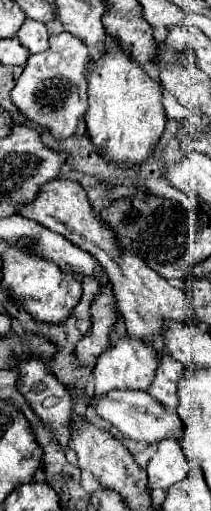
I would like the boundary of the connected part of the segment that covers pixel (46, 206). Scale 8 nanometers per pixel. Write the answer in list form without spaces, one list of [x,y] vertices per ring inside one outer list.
[[[52,179],[52,183],[44,183],[44,187],[40,187],[32,203],[20,207],[20,211],[16,213],[24,215],[26,219],[34,219],[36,223],[42,223],[46,229],[66,237],[70,243],[74,243],[76,247],[88,251],[92,257],[98,259],[106,275],[112,279],[118,311],[126,321],[128,333],[150,341],[152,347],[158,351],[158,359],[164,355],[162,351],[164,349],[162,333],[166,329],[164,319],[176,319],[176,321],[192,319],[186,293],[180,287],[174,287],[166,279],[156,275],[156,271],[146,267],[138,255],[128,255],[128,251],[124,251],[120,243],[116,243],[112,229],[104,227],[104,221],[96,217],[94,209],[88,203],[88,195],[80,187],[80,183],[68,179]]]

